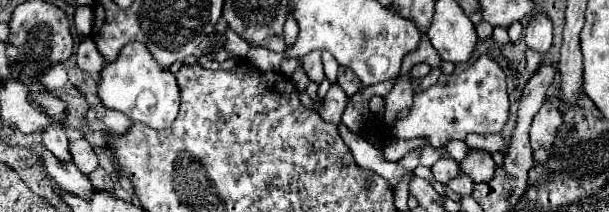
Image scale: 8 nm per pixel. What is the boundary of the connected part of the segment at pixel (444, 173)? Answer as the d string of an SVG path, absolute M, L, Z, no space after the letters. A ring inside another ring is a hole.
M439 158L433 166L431 166L431 172L433 172L433 178L441 184L447 184L451 178L455 178L461 170L459 170L459 164L455 160L445 160L445 158Z

